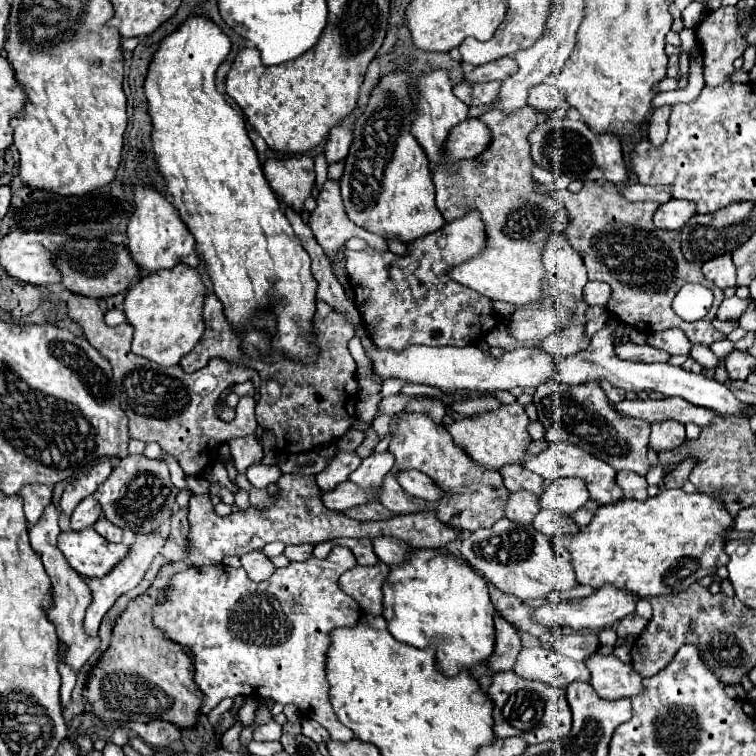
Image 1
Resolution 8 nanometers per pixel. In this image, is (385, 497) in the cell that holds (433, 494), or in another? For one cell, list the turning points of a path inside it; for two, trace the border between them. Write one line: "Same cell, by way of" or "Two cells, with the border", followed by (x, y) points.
Two cells, with the border (395, 471), (396, 480), (399, 482), (399, 485), (409, 495), (424, 499), (424, 502), (427, 502), (430, 506)

